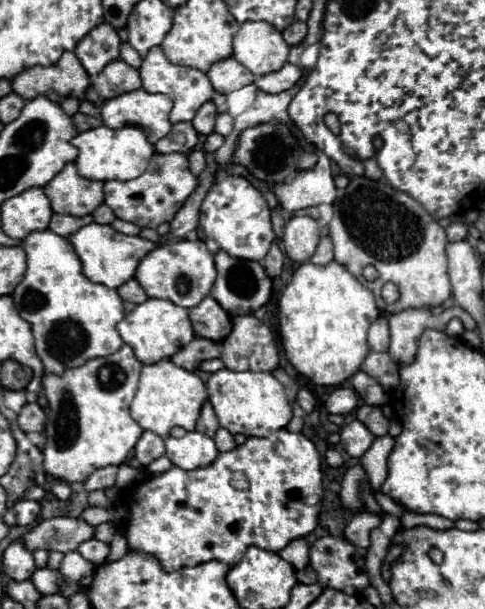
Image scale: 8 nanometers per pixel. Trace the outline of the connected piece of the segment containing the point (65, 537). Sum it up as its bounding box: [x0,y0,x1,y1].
[20,517,94,551]

